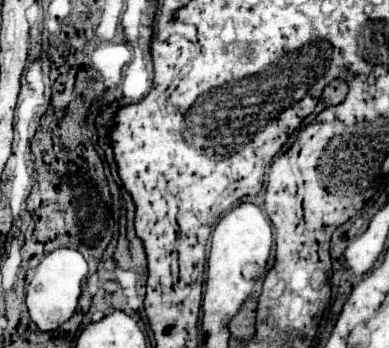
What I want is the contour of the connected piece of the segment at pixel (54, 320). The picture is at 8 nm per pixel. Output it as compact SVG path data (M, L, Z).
M55 249L37 267L26 293L26 305L31 319L41 331L53 331L69 319L77 309L81 281L87 277L87 261L75 249Z

